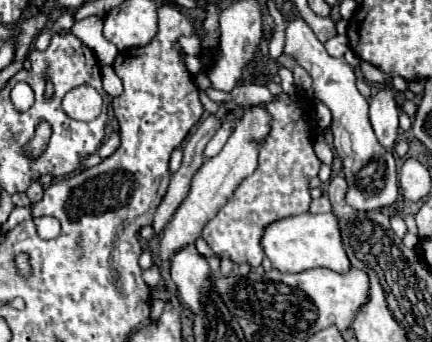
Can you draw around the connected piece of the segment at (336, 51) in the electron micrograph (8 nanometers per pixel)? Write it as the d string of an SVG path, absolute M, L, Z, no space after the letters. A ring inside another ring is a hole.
M334 35L332 39L328 39L324 43L326 51L332 55L332 57L342 57L350 47L348 47L348 37L346 35Z

